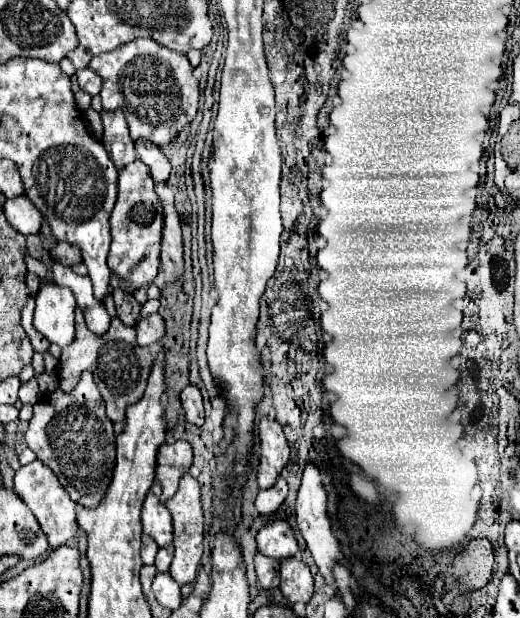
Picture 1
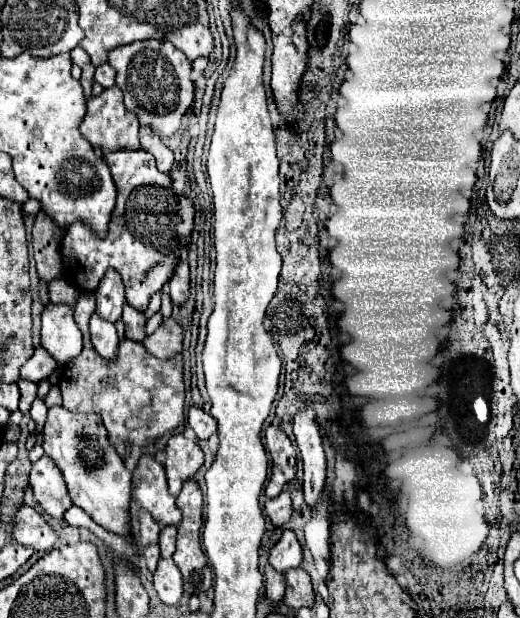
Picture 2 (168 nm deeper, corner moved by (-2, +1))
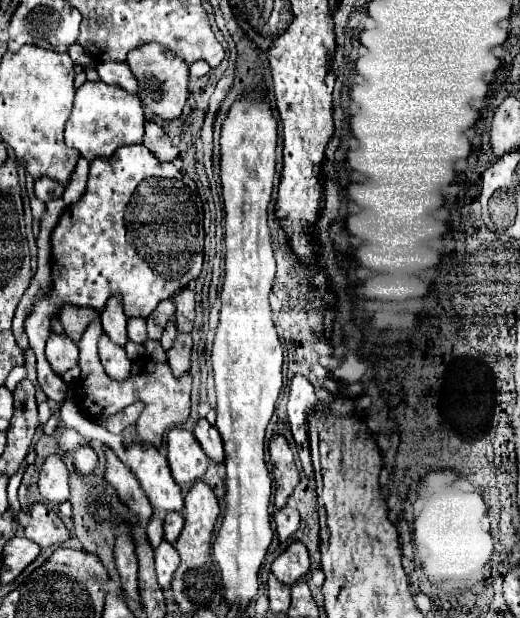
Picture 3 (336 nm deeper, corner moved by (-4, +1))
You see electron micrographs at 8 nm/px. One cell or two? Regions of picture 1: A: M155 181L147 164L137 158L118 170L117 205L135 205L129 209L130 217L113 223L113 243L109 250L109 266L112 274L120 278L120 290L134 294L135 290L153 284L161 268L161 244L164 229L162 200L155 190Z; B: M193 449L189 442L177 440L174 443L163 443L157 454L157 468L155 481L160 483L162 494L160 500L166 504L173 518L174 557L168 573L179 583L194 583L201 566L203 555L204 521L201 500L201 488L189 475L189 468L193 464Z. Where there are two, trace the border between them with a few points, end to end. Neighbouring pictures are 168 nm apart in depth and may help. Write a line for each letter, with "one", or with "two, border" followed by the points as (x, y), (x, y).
A: one
B: two, border (188, 472), (181, 476), (176, 491), (166, 503)

